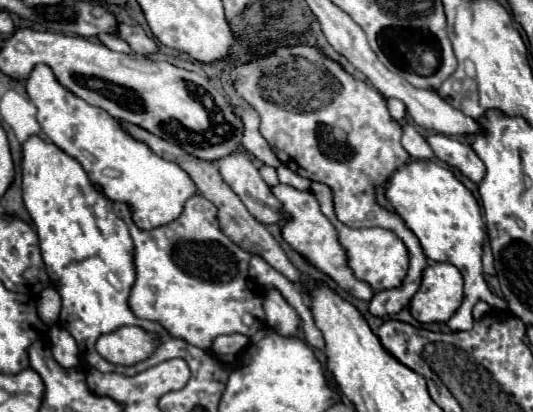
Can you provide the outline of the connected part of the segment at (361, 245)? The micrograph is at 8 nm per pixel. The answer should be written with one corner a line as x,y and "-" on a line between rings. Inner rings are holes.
312,182
310,192
316,196
316,200
322,208
322,214
334,224
334,228
338,232
338,240
340,240
342,248
346,250
348,266
352,268
354,276
362,282
368,282
374,292
400,286
406,276
406,270
408,270
408,250
406,250
404,242
392,230
386,230
386,228
360,228
358,230
358,228
348,228
348,226
340,224
340,220
336,220
334,208
332,208
332,190
326,184

